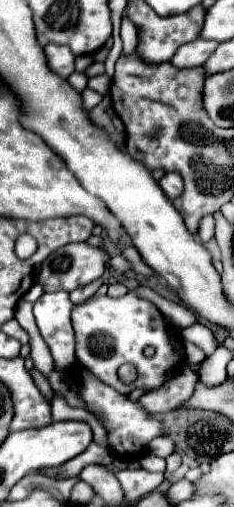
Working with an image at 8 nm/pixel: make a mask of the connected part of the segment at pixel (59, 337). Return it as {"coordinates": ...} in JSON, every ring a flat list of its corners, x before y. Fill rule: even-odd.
{"coordinates":[[68,292,42,294,34,304,34,318,38,330,48,344,56,368,68,372,76,364,74,354,74,330,72,330,72,308,74,304,68,298]]}

